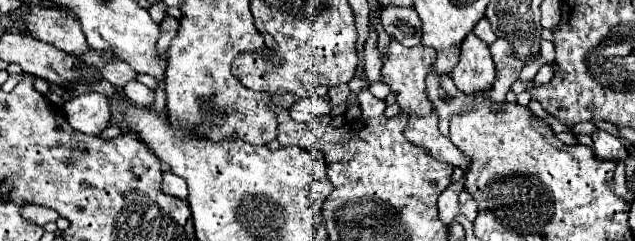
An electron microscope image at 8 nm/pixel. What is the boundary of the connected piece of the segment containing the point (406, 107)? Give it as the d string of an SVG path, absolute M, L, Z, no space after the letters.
M391 39L387 53L381 57L383 59L383 67L381 67L381 81L389 85L391 93L395 93L397 97L397 105L401 107L401 113L407 115L409 123L403 131L403 135L407 135L407 139L423 149L427 149L435 159L439 161L447 161L453 163L455 167L467 169L469 165L469 157L465 157L451 141L449 137L439 133L437 127L437 117L433 115L433 107L425 95L425 75L427 75L427 67L433 65L435 61L435 51L431 51L431 47L425 45L417 45L417 47L403 47L399 43L395 43L395 39Z

